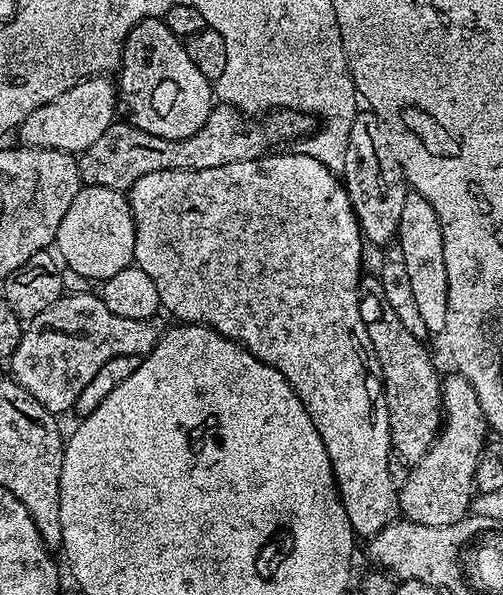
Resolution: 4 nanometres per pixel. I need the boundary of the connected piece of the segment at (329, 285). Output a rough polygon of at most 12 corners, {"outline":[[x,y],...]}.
{"outline":[[304,150],[156,170],[133,263],[284,374],[359,537],[399,519],[362,227]]}

